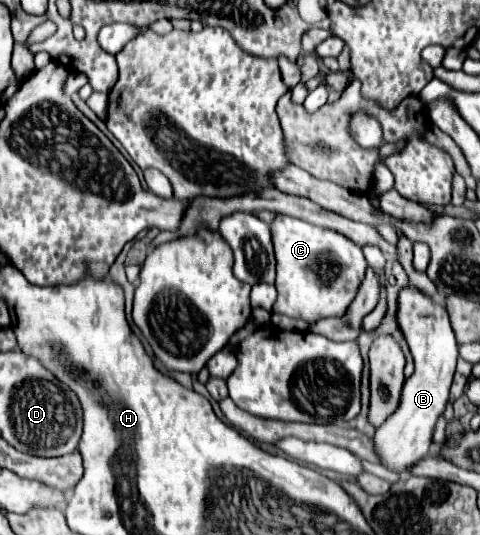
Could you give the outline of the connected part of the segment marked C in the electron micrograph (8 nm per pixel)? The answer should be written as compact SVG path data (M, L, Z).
M278 215L274 219L272 241L278 261L278 301L274 303L274 311L304 321L342 315L356 297L356 291L368 269L368 261L362 249L336 231L322 229L288 215Z

